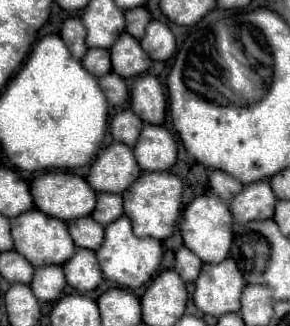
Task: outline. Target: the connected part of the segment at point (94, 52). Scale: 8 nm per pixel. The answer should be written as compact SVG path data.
M88 49L82 65L96 77L102 77L104 73L110 73L110 57L108 57L108 49Z

